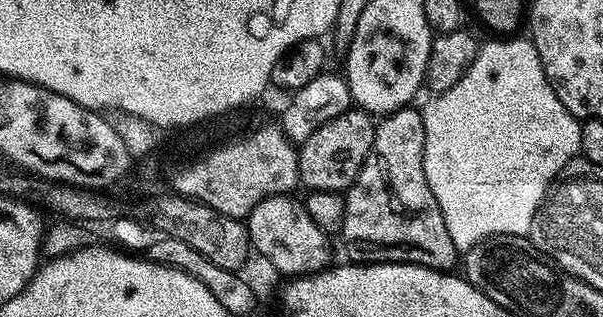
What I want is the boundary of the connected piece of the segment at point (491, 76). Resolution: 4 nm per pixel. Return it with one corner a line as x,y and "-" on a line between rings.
507,36
502,40
495,40
499,42
483,42
479,48
479,54
473,60
473,64
465,72
465,76
461,76
461,80
457,84
453,84
453,88
449,88
445,92
428,97
427,107
422,107
421,113
423,116
423,123
425,124
425,144
423,145
423,167
425,168
425,180
429,180
429,188
433,192
433,196
437,200
437,208
441,208
441,216
445,216
445,228
449,228
449,236
453,236
453,244
456,251
465,252
469,248
473,248
473,244
477,244
481,240
491,238
494,234
522,234
524,236
530,235
531,225
533,224
533,216
537,212
537,208
543,204
543,198
546,196
548,190
551,189
552,182
558,178
559,174
565,168
565,164
569,164
573,159
580,157
581,154
581,122
580,119
573,117
567,111
565,104
561,104
561,100
557,100
557,92
553,92
553,88
549,84
549,80
545,76
545,68
541,68
541,56
537,56
537,48
531,42
530,37
523,36

